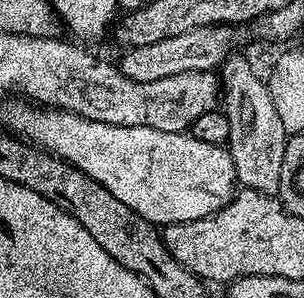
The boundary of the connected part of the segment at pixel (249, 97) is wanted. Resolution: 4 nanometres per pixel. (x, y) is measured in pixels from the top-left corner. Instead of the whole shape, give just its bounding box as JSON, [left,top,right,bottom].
[220,53,288,196]

